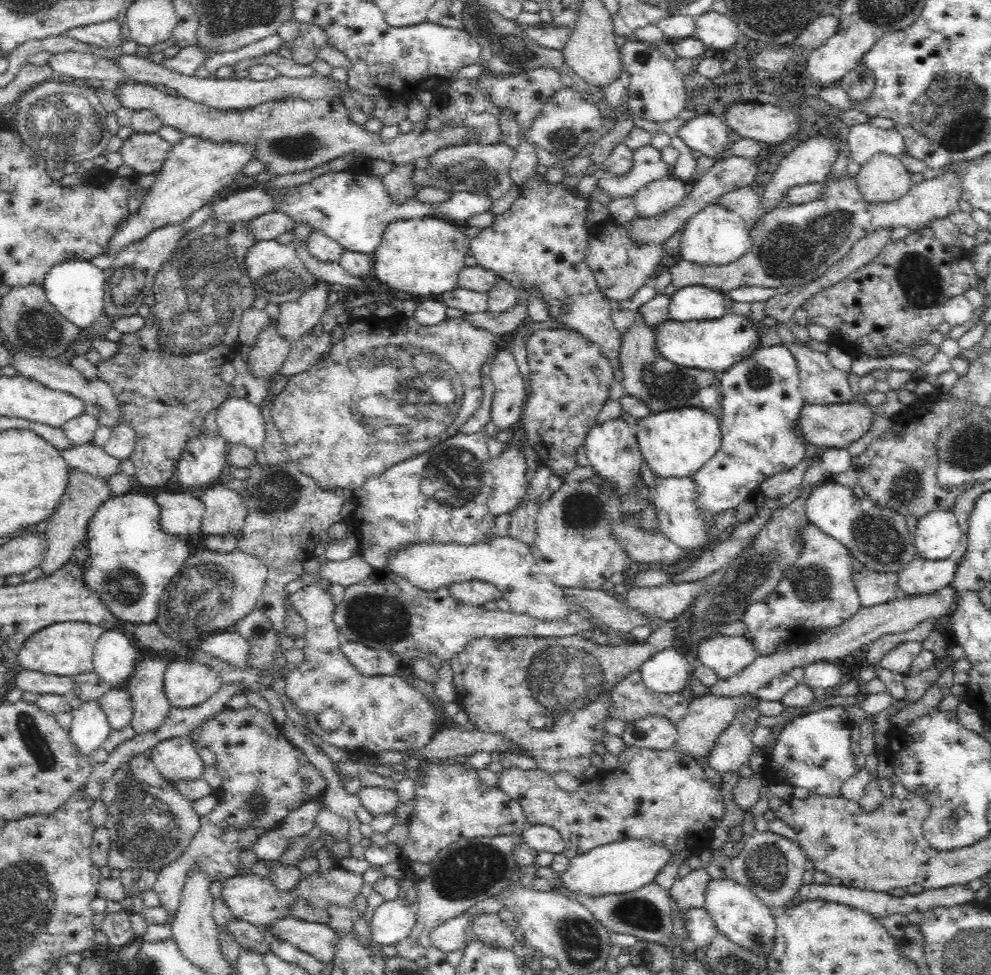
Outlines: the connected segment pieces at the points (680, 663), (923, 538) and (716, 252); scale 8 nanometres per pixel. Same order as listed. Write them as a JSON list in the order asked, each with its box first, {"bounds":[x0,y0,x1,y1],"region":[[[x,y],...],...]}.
[{"bounds":[639,647,691,694],"region":[[[667,647],[648,658],[639,669],[643,683],[660,694],[680,693],[687,688],[691,672],[684,652]]]},{"bounds":[912,509,962,561],"region":[[[936,509],[917,519],[912,541],[922,558],[937,561],[958,554],[960,536],[962,532],[953,511]]]},{"bounds":[680,204,752,266],"region":[[[706,204],[701,212],[689,218],[682,226],[680,253],[682,258],[695,265],[722,266],[740,259],[752,247],[751,230],[745,220],[721,206]]]}]

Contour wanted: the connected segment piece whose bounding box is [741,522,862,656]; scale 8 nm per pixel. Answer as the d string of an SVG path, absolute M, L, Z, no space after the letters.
M814 523L804 524L799 536L801 541L799 557L793 564L783 569L783 578L779 580L774 592L768 598L745 608L742 616L741 622L746 626L745 638L753 643L759 656L774 654L778 651L778 646L782 646L782 642L791 646L794 642L806 639L812 628L828 630L840 626L862 608L860 595L852 579L855 558L850 551L831 536L824 534Z

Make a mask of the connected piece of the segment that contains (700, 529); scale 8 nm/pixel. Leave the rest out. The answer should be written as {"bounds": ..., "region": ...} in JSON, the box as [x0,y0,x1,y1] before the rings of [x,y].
{"bounds":[652,476,716,553],"region":[[[682,476],[682,478],[655,478],[656,486],[652,489],[653,503],[657,510],[657,517],[660,519],[660,532],[673,542],[678,548],[699,553],[701,550],[710,547],[716,541],[708,537],[707,522],[701,522],[702,514],[698,514],[698,508],[694,508],[696,502],[696,489],[693,478]]]}

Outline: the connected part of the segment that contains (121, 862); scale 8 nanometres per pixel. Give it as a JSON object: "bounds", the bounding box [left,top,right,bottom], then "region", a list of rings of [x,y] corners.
{"bounds":[104,774,200,871],"region":[[[129,774],[115,790],[114,800],[108,806],[104,827],[109,832],[110,869],[140,869],[159,871],[173,863],[192,842],[200,830],[198,813],[192,807],[193,800],[182,796],[170,783],[156,788],[144,784]]]}

